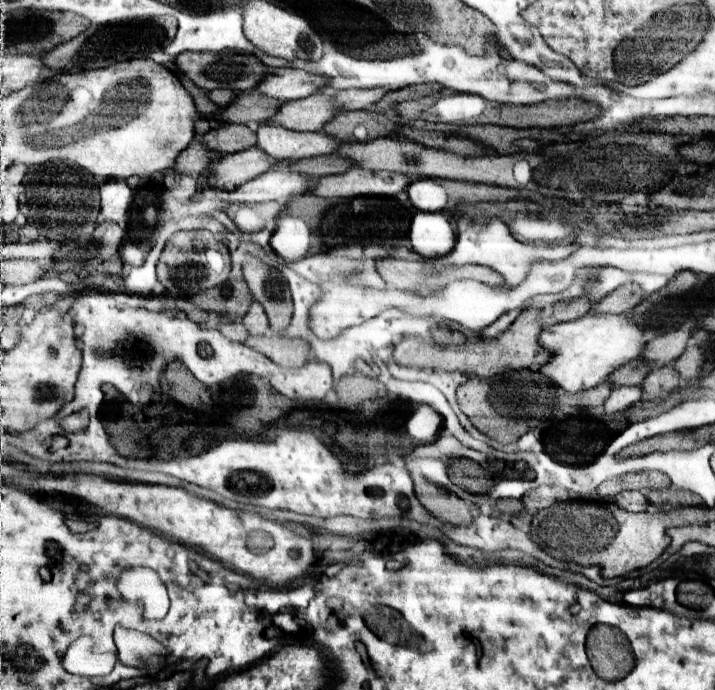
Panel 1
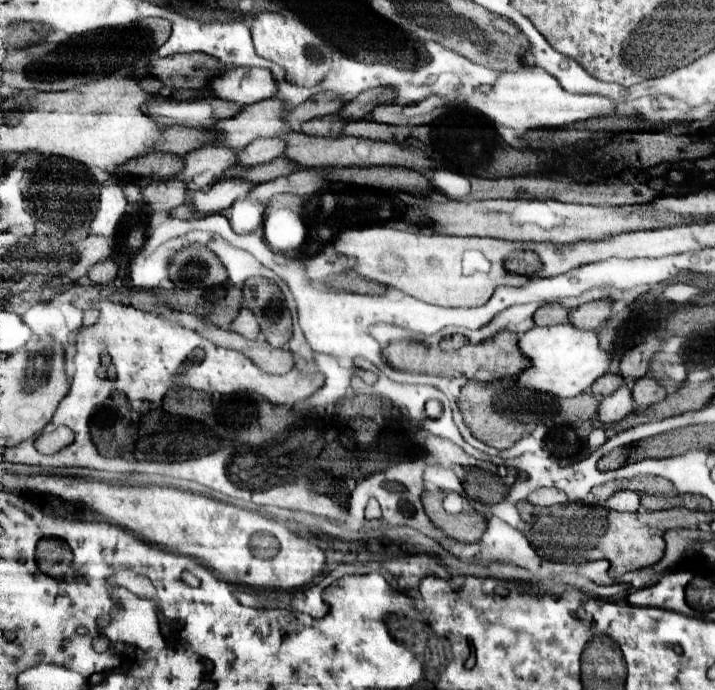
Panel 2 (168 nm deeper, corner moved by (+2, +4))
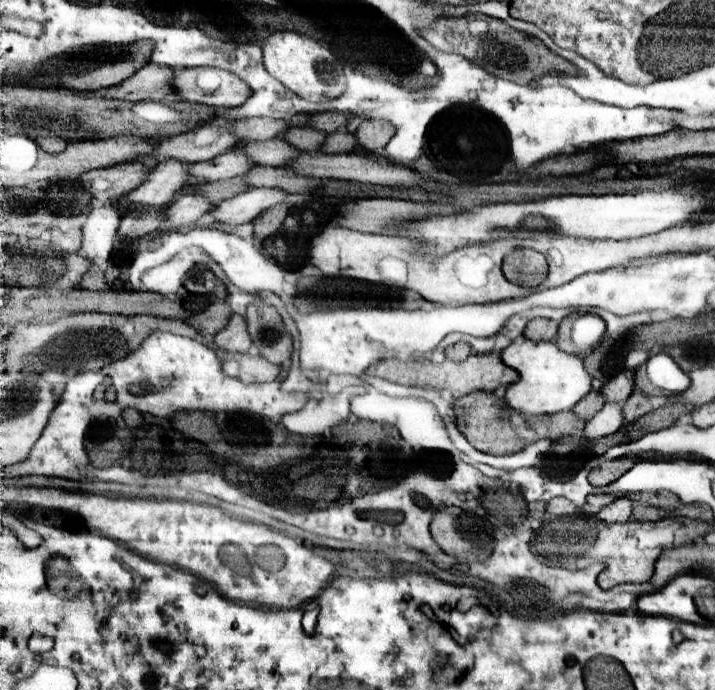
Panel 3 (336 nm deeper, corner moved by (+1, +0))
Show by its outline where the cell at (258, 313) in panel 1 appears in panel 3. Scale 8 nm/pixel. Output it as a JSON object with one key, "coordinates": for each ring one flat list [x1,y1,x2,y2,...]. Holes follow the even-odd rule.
{"coordinates":[[231,314,227,326,215,334,217,348,225,352,247,352,251,348,251,338,247,336,245,318,239,314]]}

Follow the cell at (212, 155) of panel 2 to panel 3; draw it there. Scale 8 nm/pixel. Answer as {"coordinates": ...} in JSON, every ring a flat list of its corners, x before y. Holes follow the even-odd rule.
{"coordinates":[[175,160,159,162,147,178,141,182,139,188,129,192,127,196,121,196,121,204,141,204,141,206,167,206,173,196,183,188,183,182,187,176,183,176,183,166]]}

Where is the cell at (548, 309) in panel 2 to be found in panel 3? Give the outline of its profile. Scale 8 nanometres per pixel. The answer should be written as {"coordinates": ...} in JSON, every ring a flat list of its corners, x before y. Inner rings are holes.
{"coordinates":[[535,318,535,320,531,320,531,322,527,324,523,336,529,338,529,340,535,340,535,342,539,342,539,340,555,340,557,328,559,328,559,324,553,322,553,320]]}

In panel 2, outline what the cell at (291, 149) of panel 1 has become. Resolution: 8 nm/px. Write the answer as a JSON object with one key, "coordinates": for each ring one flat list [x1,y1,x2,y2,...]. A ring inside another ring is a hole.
{"coordinates":[[268,136,268,138,258,138,250,142,238,156,240,166,258,166,266,164,274,158,284,156,286,142,280,136]]}

